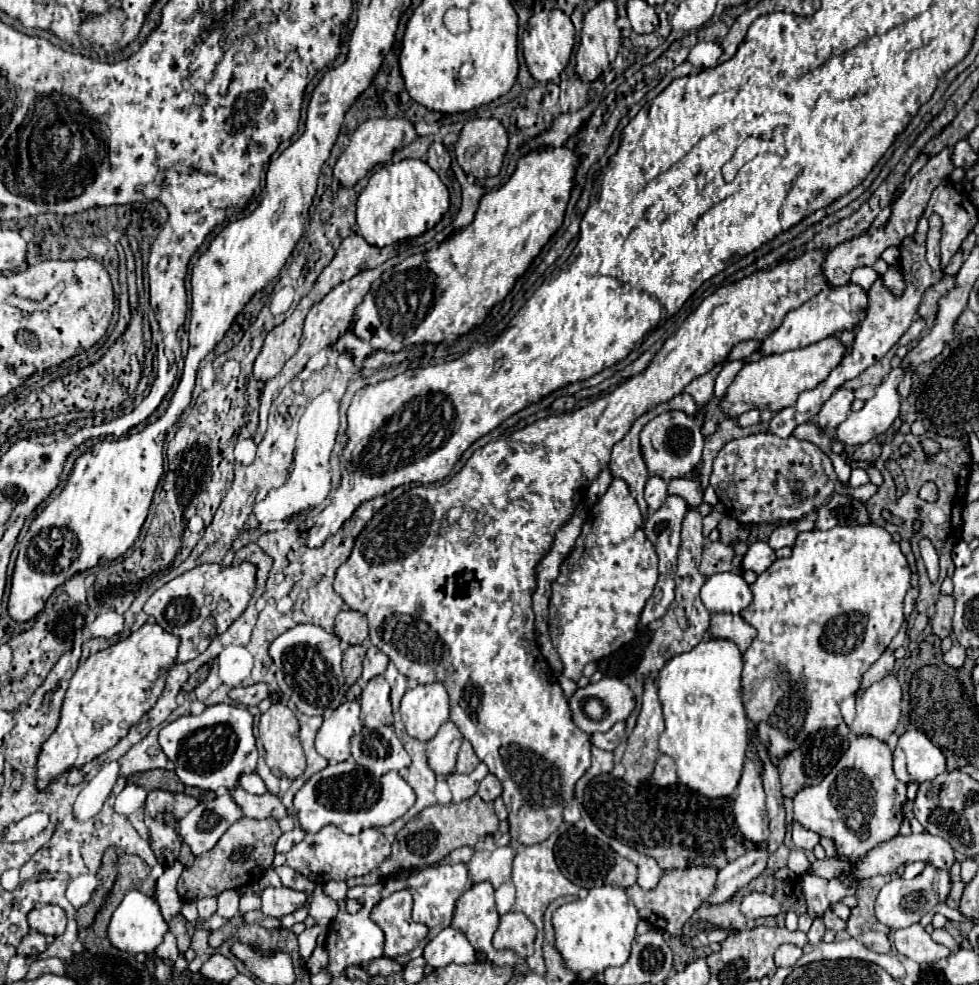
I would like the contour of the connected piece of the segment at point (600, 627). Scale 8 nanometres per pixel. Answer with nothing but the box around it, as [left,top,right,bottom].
[549,479,657,681]

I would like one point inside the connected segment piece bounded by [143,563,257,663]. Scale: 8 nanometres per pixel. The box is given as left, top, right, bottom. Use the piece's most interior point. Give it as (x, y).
(197, 606)

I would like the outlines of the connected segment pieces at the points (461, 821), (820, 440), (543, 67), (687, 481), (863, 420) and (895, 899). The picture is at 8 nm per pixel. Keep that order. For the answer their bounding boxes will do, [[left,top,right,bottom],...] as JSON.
[[347,795,499,885],[793,423,831,455],[521,9,575,81],[669,475,703,507],[837,361,905,447],[875,865,951,929]]

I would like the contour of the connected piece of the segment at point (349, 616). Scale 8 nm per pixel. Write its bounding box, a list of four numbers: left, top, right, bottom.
[335,609,369,645]

